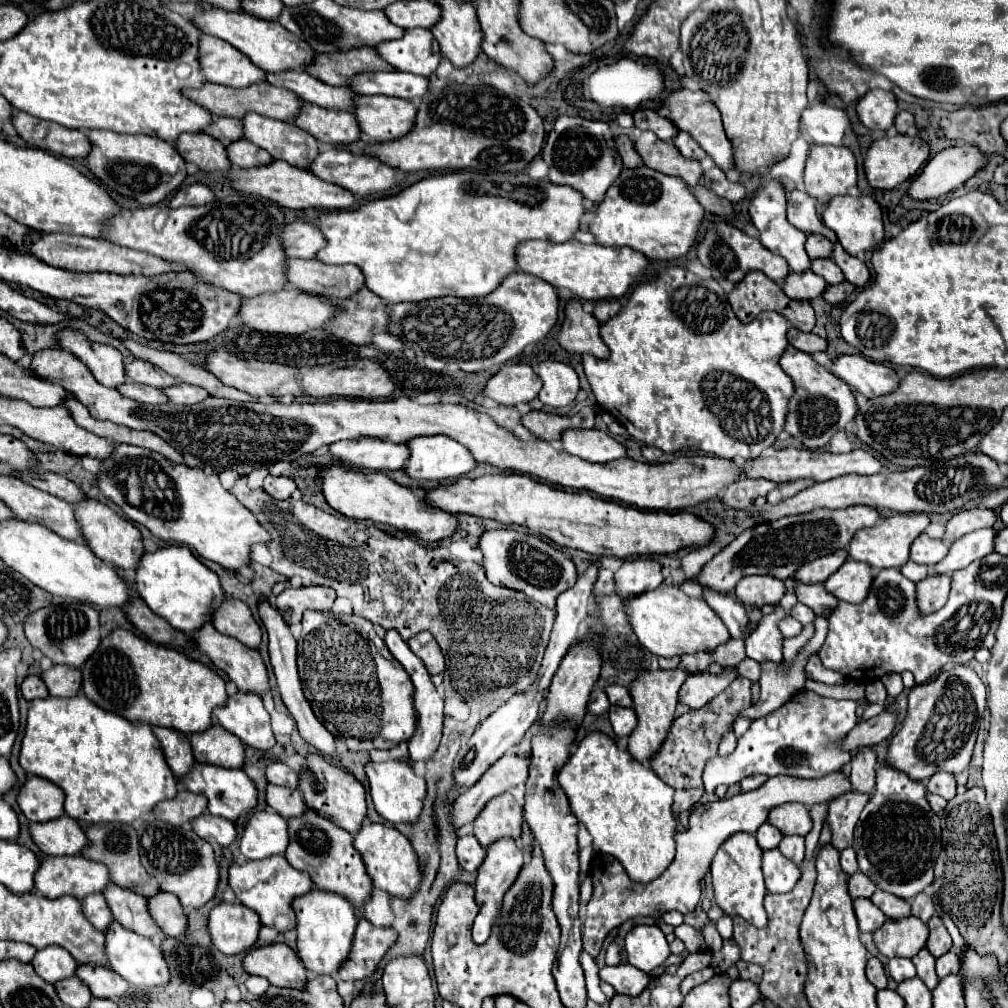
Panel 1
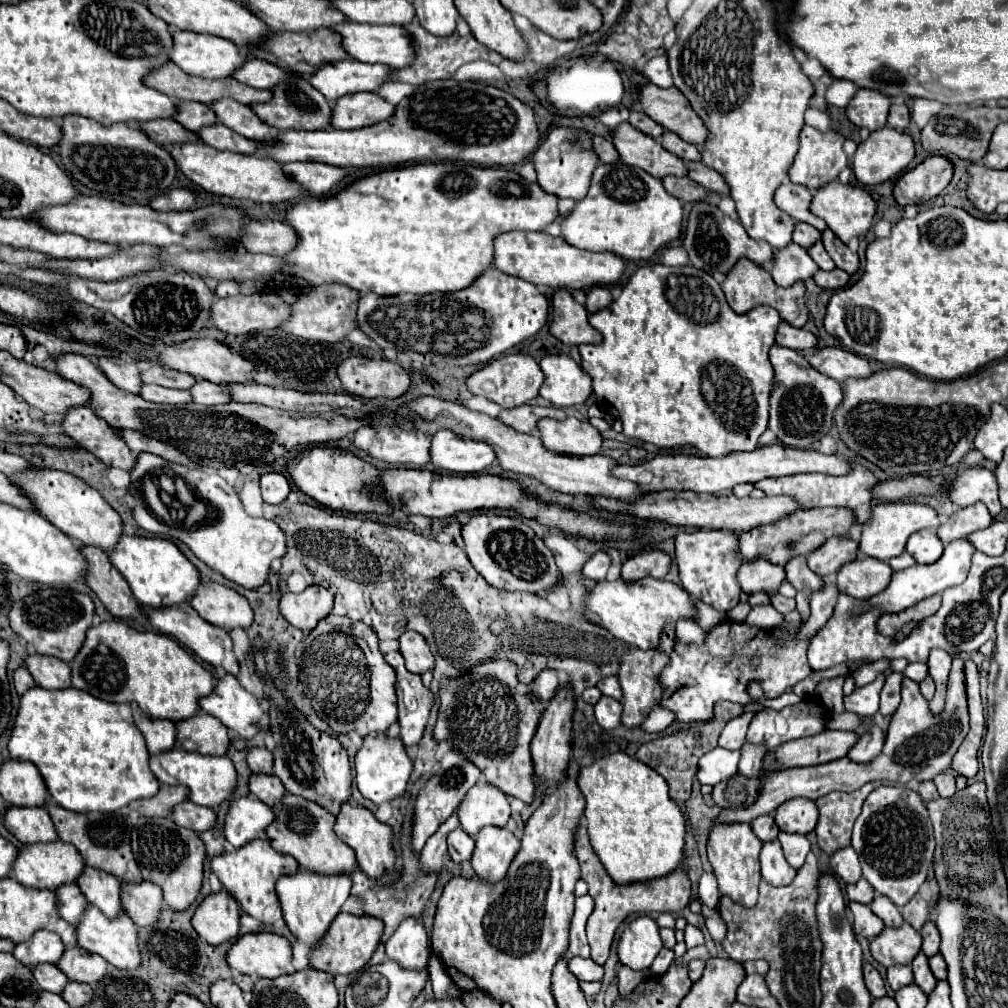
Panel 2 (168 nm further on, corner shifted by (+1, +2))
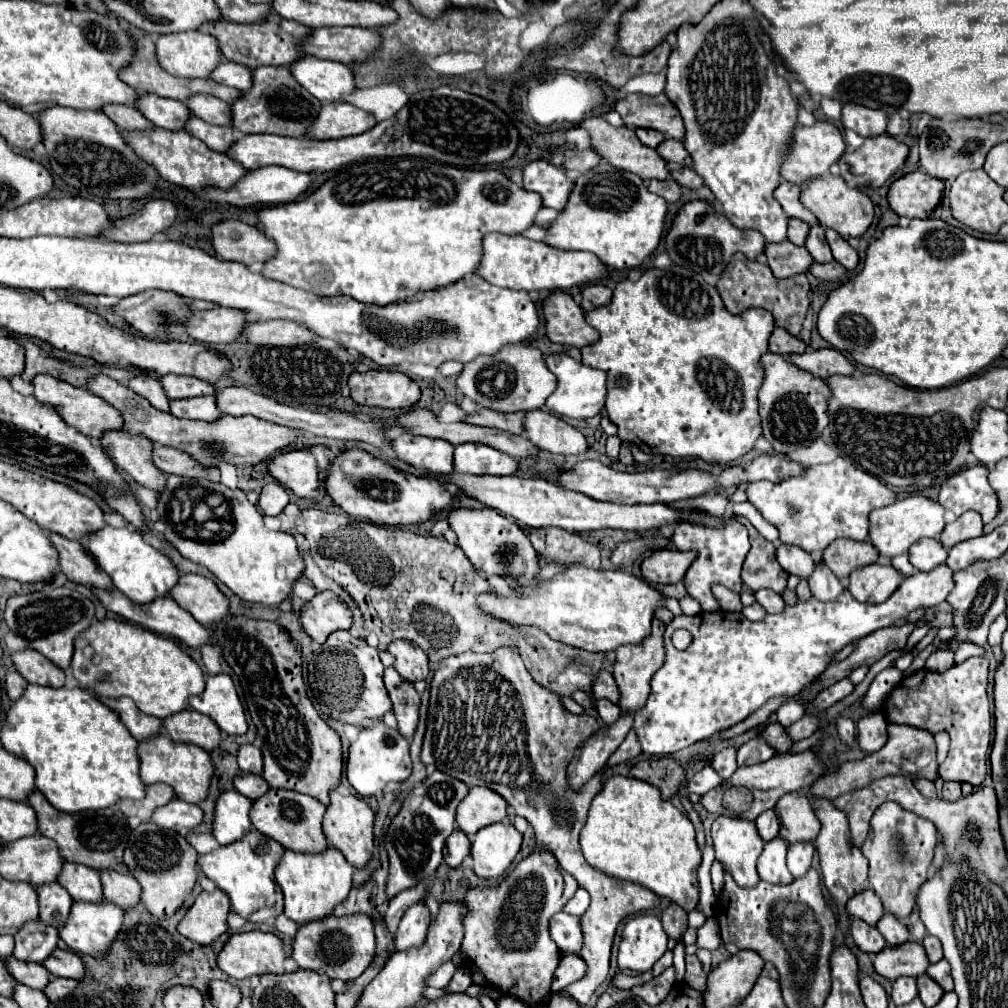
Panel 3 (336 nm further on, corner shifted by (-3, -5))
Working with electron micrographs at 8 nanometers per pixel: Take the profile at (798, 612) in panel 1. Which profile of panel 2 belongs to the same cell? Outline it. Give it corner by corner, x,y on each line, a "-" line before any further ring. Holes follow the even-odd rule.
780,592
770,594
770,604
772,604
780,614
788,614
788,612
792,612
792,610
796,608
794,598
786,598
786,596
782,596

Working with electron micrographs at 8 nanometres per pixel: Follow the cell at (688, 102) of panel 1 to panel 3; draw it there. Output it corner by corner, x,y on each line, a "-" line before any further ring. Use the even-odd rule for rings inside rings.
630,93
622,97
614,109
622,115
626,125
654,129
680,141
684,139
684,121
680,111
666,95
644,97
640,93

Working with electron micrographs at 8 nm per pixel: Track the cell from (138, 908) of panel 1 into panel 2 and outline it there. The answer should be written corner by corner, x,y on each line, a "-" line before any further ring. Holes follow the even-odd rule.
84,866
84,874
76,880
76,884
86,896
86,900
100,908
108,918
116,918
122,912
120,880
116,876

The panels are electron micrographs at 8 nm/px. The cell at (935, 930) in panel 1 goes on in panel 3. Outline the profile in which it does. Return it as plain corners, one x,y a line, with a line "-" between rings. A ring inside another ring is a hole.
926,935
924,941
922,941
922,945
926,949
926,955
928,955
930,963
938,963
942,959
942,945
940,945
940,941
936,937

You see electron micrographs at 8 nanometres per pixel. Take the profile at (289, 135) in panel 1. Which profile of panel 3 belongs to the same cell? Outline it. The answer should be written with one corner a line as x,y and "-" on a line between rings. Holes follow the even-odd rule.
196,95
186,101
192,113
212,125
232,125
230,105
212,95

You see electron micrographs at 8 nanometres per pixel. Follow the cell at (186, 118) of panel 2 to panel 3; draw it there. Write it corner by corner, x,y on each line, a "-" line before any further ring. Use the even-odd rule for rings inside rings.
150,93
140,95
136,109
140,109
142,115
148,117
156,127
170,129
170,131
186,129
186,121
192,117
192,111
182,101
164,99

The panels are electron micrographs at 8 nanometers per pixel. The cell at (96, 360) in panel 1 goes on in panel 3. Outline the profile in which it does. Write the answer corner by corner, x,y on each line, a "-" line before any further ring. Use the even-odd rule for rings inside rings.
148,373
144,375
134,375
130,381
128,381
128,387
142,395
144,399
148,399
156,409
160,411
168,411
168,397
164,395
164,391
160,389
160,381

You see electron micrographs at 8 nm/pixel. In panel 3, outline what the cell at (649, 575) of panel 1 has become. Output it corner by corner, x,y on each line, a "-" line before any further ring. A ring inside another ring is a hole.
660,549
642,561
640,573
648,583
662,583
662,585
678,583
682,581
694,557
696,553
680,553
678,549

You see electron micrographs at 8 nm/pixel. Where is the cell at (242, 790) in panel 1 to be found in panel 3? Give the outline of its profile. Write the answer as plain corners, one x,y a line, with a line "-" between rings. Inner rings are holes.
156,735
152,739
138,743
138,757
140,757
140,775
146,785
166,783
174,787
178,799
194,805
198,805
208,797
210,781
214,777
216,767
212,763
212,757
204,749
196,745
180,745
168,739
166,735

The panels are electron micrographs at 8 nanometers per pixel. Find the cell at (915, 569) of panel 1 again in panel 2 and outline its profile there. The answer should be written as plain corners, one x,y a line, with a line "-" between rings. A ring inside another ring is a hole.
902,552
900,556
892,558
888,564
892,566
892,570
904,570
904,568
910,568
910,566
914,566
916,562
914,562
914,558
912,558
908,552

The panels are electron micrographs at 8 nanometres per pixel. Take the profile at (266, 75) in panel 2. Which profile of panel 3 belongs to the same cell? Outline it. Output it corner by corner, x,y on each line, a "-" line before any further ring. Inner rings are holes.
232,61
220,63
220,69
216,69
216,73
212,73
212,79
218,81
218,83
222,83
222,85
240,89
240,91
252,89
252,83
254,83
254,77
252,77
250,67
236,65

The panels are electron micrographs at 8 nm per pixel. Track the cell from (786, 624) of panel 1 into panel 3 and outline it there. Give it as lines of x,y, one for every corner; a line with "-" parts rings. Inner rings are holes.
754,603
754,605
750,605
750,607
744,607
742,615
744,615
746,619
750,619
750,621
762,621
768,613
766,613
766,609
764,609
760,603

